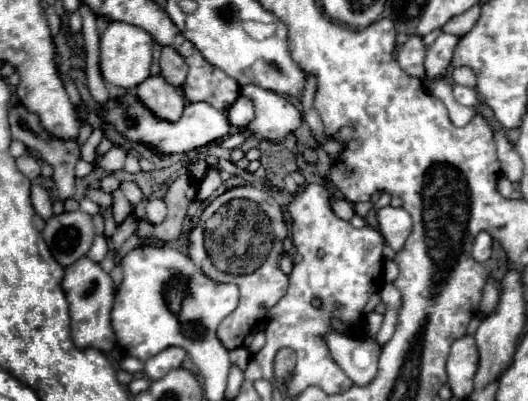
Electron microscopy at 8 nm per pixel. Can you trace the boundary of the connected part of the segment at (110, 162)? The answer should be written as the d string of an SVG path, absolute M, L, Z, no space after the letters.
M112 146L106 154L96 158L96 166L102 170L108 170L108 172L116 172L116 170L122 170L124 158L126 158L126 152L118 146Z

